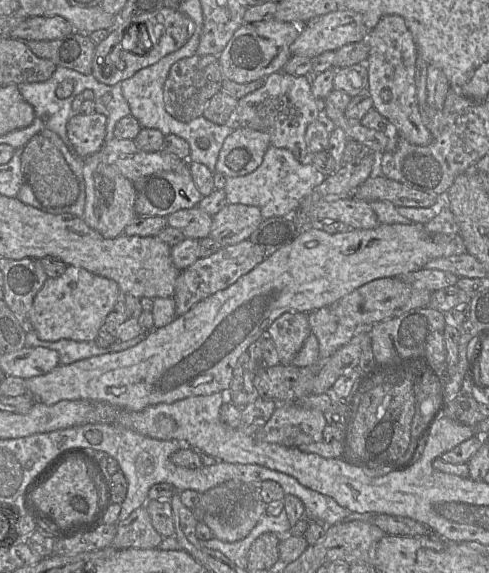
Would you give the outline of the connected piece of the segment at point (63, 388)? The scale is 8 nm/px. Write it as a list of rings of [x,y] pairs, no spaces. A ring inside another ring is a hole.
[[[312,224],[289,244],[266,257],[228,288],[201,300],[169,324],[146,333],[143,341],[119,352],[95,355],[74,363],[59,364],[50,372],[24,379],[37,402],[53,405],[62,400],[106,402],[130,412],[159,403],[173,403],[187,397],[230,390],[233,369],[240,355],[265,335],[268,327],[286,312],[310,313],[329,307],[355,289],[373,280],[397,277],[423,269],[429,261],[466,253],[460,234],[431,235],[424,225],[383,224],[373,229],[350,229],[330,234]]]

